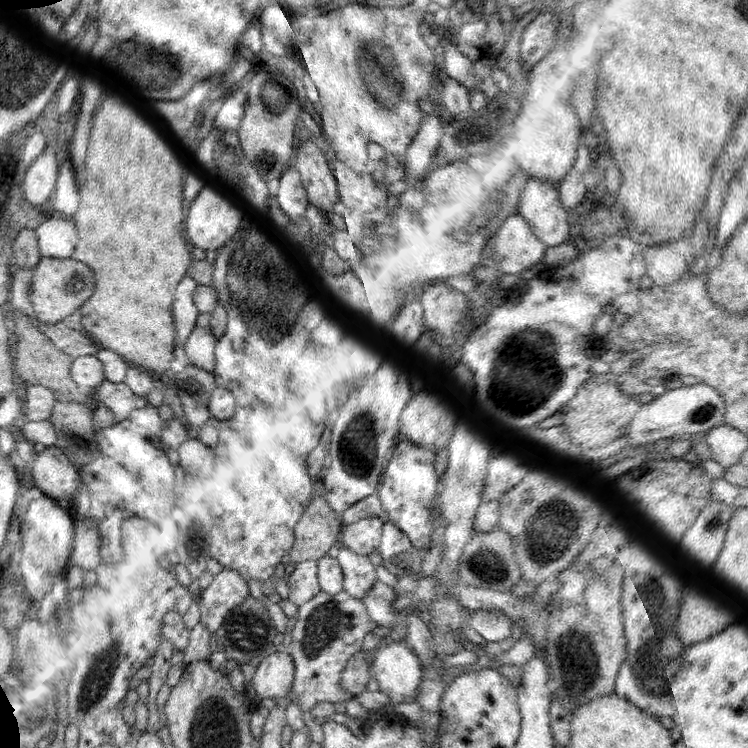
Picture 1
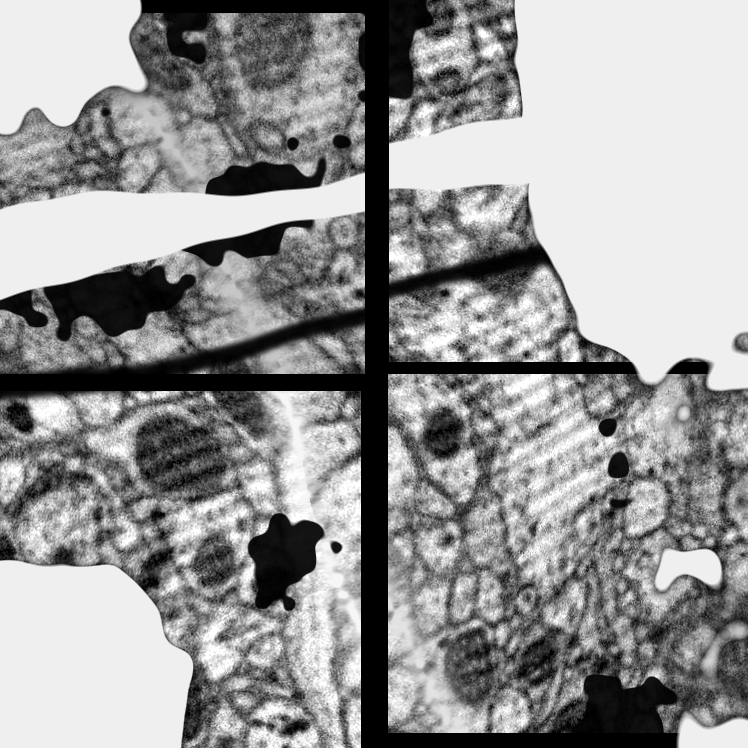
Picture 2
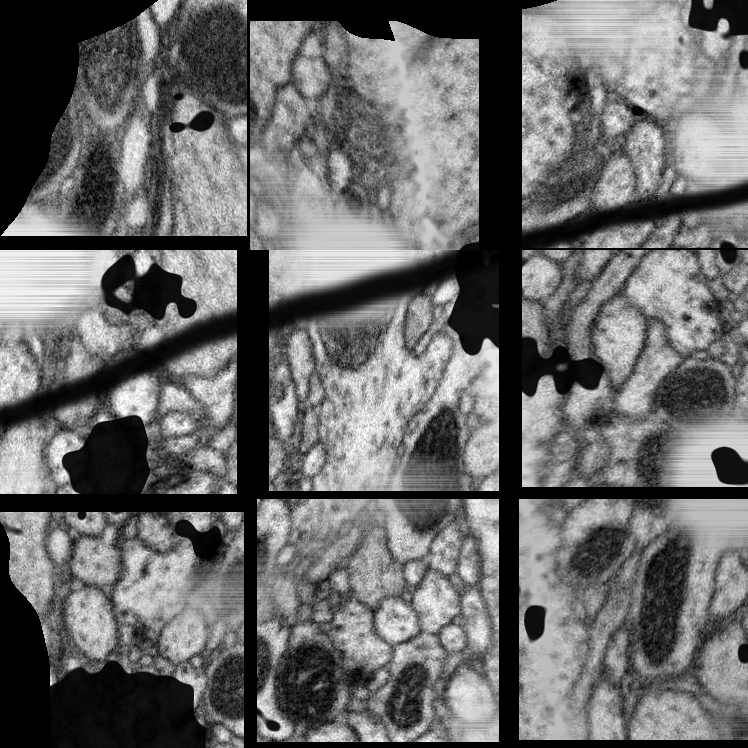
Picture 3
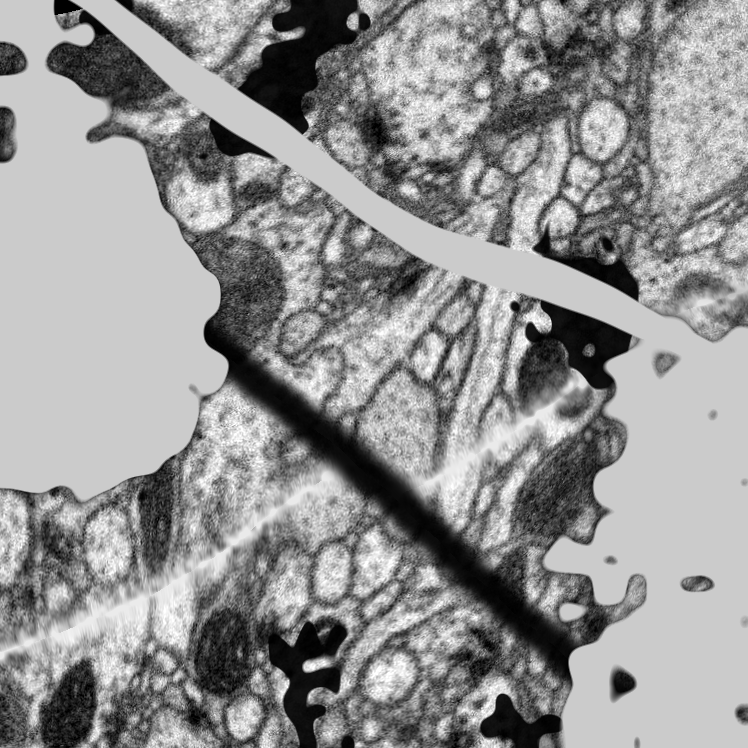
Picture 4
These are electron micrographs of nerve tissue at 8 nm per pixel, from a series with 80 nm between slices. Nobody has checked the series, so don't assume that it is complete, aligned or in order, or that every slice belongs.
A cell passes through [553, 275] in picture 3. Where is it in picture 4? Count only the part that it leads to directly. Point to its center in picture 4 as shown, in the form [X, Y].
[427, 359]

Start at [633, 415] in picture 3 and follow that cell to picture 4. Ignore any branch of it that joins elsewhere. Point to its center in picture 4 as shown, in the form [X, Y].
[501, 514]

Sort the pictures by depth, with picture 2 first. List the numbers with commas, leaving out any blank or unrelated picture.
2, 1, 4, 3

